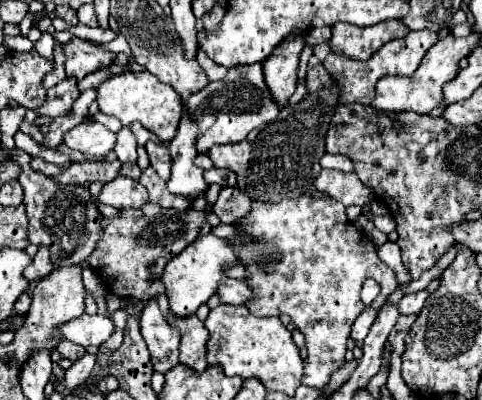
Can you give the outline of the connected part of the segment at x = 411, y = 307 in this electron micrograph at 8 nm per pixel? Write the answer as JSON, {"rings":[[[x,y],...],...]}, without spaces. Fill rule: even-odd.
{"rings":[[[427,289],[405,295],[405,297],[399,301],[399,311],[401,311],[401,315],[417,315],[417,313],[423,309],[427,297],[429,297],[429,291],[427,291]]]}

